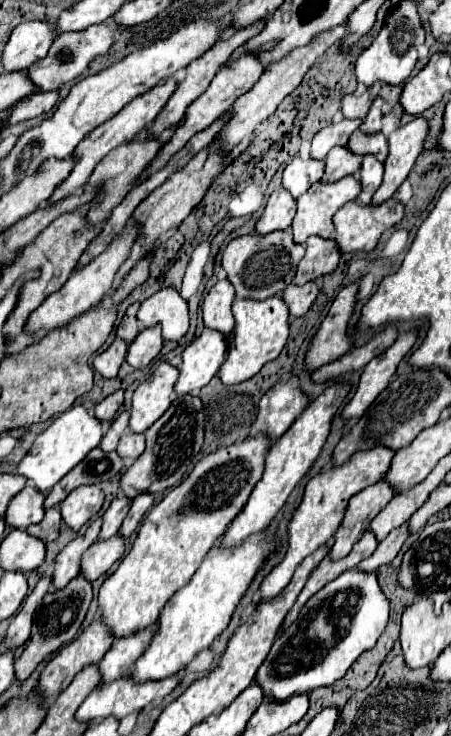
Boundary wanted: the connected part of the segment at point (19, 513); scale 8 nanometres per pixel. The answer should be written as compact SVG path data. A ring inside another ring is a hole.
M27 482L27 486L9 504L9 508L5 512L5 522L9 526L21 528L21 530L25 530L27 526L31 526L35 522L41 522L41 518L45 514L43 500L45 500L45 494L41 490L35 490L35 486L31 482Z

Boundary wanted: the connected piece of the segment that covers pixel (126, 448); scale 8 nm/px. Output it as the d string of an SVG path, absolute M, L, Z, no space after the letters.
M137 432L123 434L117 446L117 452L123 454L123 458L127 460L135 460L143 450L145 450L145 434L137 434Z

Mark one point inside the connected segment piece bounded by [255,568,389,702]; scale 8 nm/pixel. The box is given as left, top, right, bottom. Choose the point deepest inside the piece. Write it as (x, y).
(342, 620)

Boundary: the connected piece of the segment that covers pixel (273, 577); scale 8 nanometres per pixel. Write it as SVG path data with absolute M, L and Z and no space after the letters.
M377 446L377 448L367 450L367 452L355 452L347 464L337 466L337 468L329 468L325 472L319 472L315 478L311 478L307 482L303 500L293 510L293 516L291 516L289 526L287 526L287 534L289 534L287 552L285 552L283 560L263 578L263 582L259 586L261 602L265 602L269 598L275 598L289 584L295 568L335 534L335 530L339 528L339 522L343 520L343 512L347 508L349 498L381 480L383 474L387 472L389 464L391 464L393 454L395 452L387 450L385 446Z

